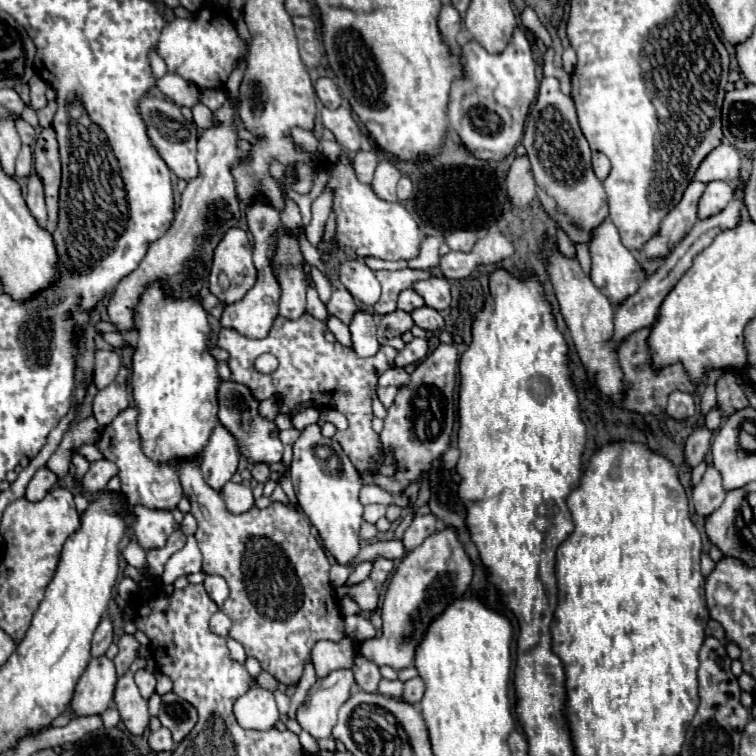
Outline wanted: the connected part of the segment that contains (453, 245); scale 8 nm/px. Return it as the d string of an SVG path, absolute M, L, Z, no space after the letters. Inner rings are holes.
M470 230L452 232L446 238L446 244L450 246L450 250L458 250L458 252L470 252L474 242L476 242L476 232L470 232Z

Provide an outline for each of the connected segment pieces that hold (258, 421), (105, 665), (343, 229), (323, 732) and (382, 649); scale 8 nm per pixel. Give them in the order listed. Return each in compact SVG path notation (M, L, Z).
M222 380L218 382L218 404L222 402L222 408L218 412L220 422L226 430L232 428L232 436L236 440L238 452L240 456L244 456L250 464L274 464L280 462L282 452L284 452L284 444L280 442L280 430L276 428L274 420L264 420L264 416L260 416L258 412L258 400L252 396L252 392L248 392L246 384L236 384L234 380Z
M108 656L92 658L84 670L84 676L80 676L76 684L76 692L68 706L72 716L92 716L110 708L114 704L116 680L118 676Z
M346 156L332 166L332 178L328 186L334 190L334 212L336 212L336 240L338 248L348 256L374 256L382 260L410 260L416 258L422 244L422 234L416 220L400 202L380 200L368 184L358 182L354 168Z
M334 670L330 676L316 680L306 702L298 708L298 724L316 740L330 738L338 710L352 694L354 684L352 670Z
M446 526L428 536L418 548L408 552L394 570L382 602L382 636L364 640L360 644L360 654L378 666L390 666L394 670L408 668L414 662L416 648L432 618L436 618L454 598L462 596L468 590L470 580L472 564L458 540L456 528Z

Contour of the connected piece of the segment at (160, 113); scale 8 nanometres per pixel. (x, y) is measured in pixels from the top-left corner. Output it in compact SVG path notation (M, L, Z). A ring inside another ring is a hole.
M152 94L140 98L140 116L142 116L144 124L146 124L146 132L148 132L148 138L152 140L152 146L158 150L158 154L162 156L166 166L178 178L184 178L184 180L194 178L198 174L198 164L196 164L196 140L198 140L198 134L196 134L196 124L188 122L174 102L164 100L164 98L156 98Z

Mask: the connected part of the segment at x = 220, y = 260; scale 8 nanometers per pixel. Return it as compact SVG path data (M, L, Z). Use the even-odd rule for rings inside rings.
M230 228L226 232L226 236L222 238L222 242L218 244L218 248L214 250L214 266L212 266L212 272L210 272L210 292L216 294L218 300L232 304L232 302L242 300L254 284L256 284L256 268L254 268L254 262L252 262L252 246L250 246L248 234L240 228ZM220 272L224 272L230 280L228 290L222 290L222 286L218 284Z

